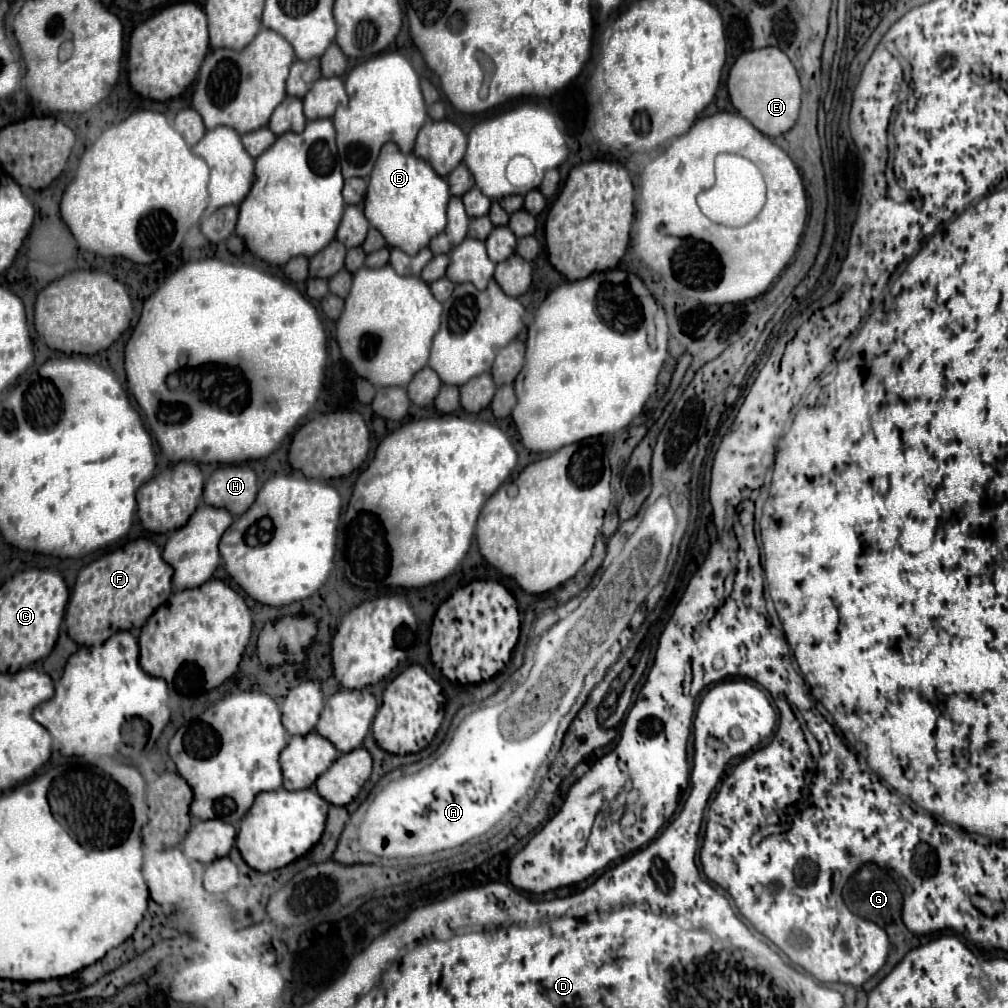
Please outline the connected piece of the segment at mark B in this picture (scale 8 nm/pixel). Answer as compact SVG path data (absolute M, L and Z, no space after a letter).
M385 144L369 178L365 216L369 224L383 234L389 246L405 250L407 254L417 254L417 250L425 248L429 240L445 228L449 198L447 182L437 176L425 160L415 154L403 154L393 144Z

